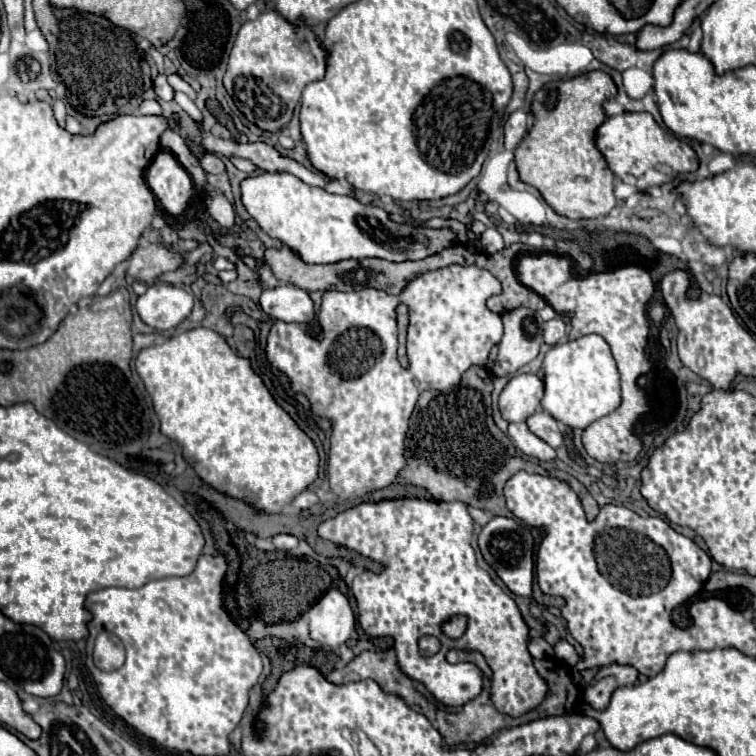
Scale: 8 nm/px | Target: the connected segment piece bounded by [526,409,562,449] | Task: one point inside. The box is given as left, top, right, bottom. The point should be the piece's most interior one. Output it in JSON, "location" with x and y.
{"location":[541,424]}

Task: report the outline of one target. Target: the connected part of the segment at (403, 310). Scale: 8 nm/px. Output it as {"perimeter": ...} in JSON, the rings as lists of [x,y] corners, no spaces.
{"perimeter":[[[400,304],[396,308],[397,325],[398,325],[398,361],[402,367],[408,365],[408,359],[406,359],[406,327],[409,324],[409,312],[408,308],[404,304]]]}

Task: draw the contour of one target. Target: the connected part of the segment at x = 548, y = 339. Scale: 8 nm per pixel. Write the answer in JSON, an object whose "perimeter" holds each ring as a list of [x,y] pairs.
{"perimeter":[[[562,319],[546,321],[546,325],[544,325],[544,343],[556,345],[564,339],[564,335],[566,335],[566,325],[564,325]]]}

